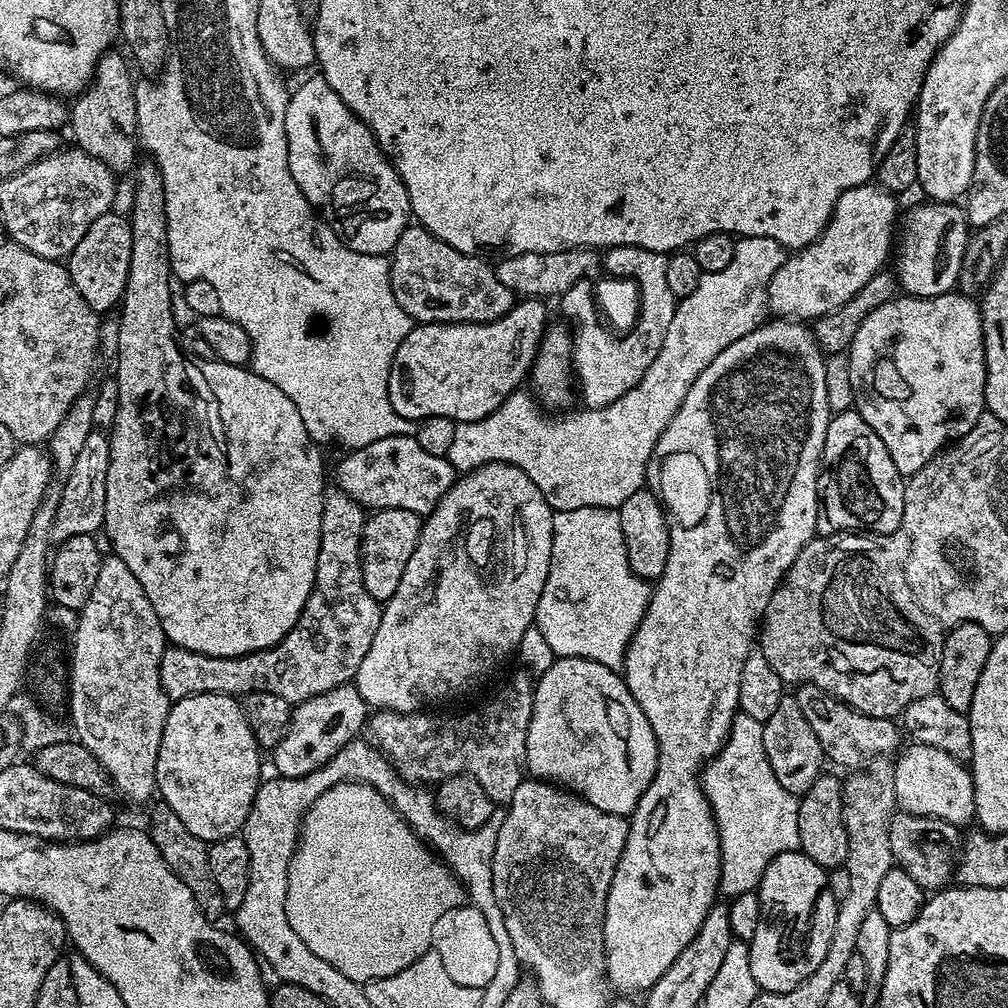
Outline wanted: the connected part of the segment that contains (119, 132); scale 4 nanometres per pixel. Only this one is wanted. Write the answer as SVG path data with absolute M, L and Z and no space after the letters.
M116 50L105 52L104 57L96 63L92 83L70 104L70 129L76 139L73 140L75 147L98 158L98 162L117 174L133 171L136 148L138 152L138 144L133 136L136 132L136 84L128 73L129 61L125 60Z

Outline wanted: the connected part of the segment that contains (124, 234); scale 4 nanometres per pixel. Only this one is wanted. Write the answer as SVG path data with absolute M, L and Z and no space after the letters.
M113 210L94 218L90 230L82 234L82 242L66 258L66 267L78 294L86 298L88 305L97 314L108 314L112 307L124 298L124 287L130 270L130 246L132 245L132 225L121 213Z

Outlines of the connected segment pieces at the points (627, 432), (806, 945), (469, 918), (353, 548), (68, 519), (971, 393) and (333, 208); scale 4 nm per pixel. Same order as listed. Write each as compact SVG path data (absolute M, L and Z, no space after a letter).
M745 236L737 239L730 266L717 272L701 272L698 287L689 296L679 297L670 330L666 330L662 338L662 350L658 350L658 358L650 362L650 370L646 370L646 374L629 392L622 394L622 398L601 408L584 408L571 414L556 414L553 415L556 416L553 420L547 420L531 391L514 391L506 397L502 406L498 406L498 410L494 410L486 418L475 420L473 424L456 425L454 467L457 473L473 472L475 468L494 462L513 464L531 478L538 490L542 490L553 513L582 510L582 506L619 510L622 502L630 498L630 494L645 487L644 479L647 476L649 479L650 476L648 463L654 446L674 414L678 414L678 406L682 406L698 374L702 374L702 370L706 370L706 366L710 366L710 362L714 362L714 358L718 358L718 354L722 354L722 350L726 350L730 342L760 327L766 314L768 283L772 275L782 267L785 259L786 249L774 242L774 238Z
M799 850L778 854L769 862L769 864L764 865L764 873L760 875L758 881L761 921L758 930L754 930L754 938L748 944L748 953L750 954L750 974L754 974L754 982L756 983L757 989L766 992L789 992L790 990L794 990L794 986L798 986L806 978L810 978L810 974L814 974L814 970L818 970L818 966L822 966L822 958L826 958L826 950L830 950L830 938L834 934L836 905L838 903L836 895L828 888L829 879L829 873L825 868L818 866L818 862L814 862L807 854L805 854L805 852Z
M466 904L446 910L434 922L431 935L433 951L442 958L442 964L458 986L470 989L484 989L498 970L498 946L488 928L486 918L479 909Z
M329 491L324 497L322 542L318 546L318 566L310 598L298 622L272 648L263 648L245 656L218 658L175 646L165 647L160 677L162 690L175 702L194 694L222 694L243 698L251 692L278 694L292 705L311 696L326 694L355 677L374 634L382 611L381 601L372 597L362 582L360 543L364 533L366 509L342 491Z
M94 430L82 442L82 451L70 474L63 477L58 510L52 526L52 540L59 542L71 536L99 533L104 526L106 510L106 474L110 470L110 439L103 431Z
M956 290L930 298L897 295L864 316L846 355L850 362L850 386L854 386L855 411L859 412L866 426L882 438L882 446L890 450L894 466L898 466L905 478L922 470L922 466L926 466L926 462L930 462L945 445L966 435L974 422L985 415L984 331L980 305L973 297Z
M313 74L309 80L304 80L295 89L291 89L288 105L286 106L286 146L288 147L288 165L290 166L290 174L294 178L294 182L298 182L298 190L302 190L302 194L310 201L313 208L319 215L323 216L324 221L329 224L334 231L339 234L340 240L350 250L358 250L358 254L374 254L375 256L388 256L392 248L398 242L401 232L409 227L410 217L412 216L412 207L410 206L410 198L406 194L406 186L402 182L402 178L396 172L396 167L384 155L380 144L374 138L372 131L364 125L356 115L350 110L350 106L346 106L346 102L342 102L342 98L338 98L338 94L334 94L334 90L324 81L323 76Z

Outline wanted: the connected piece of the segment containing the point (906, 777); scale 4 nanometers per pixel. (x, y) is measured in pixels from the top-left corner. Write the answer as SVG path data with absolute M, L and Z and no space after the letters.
M915 742L909 745L908 749L905 747L895 757L892 769L897 805L903 811L913 812L915 816L945 820L957 826L964 826L967 820L971 821L976 814L971 771L961 761L946 754L946 750Z

